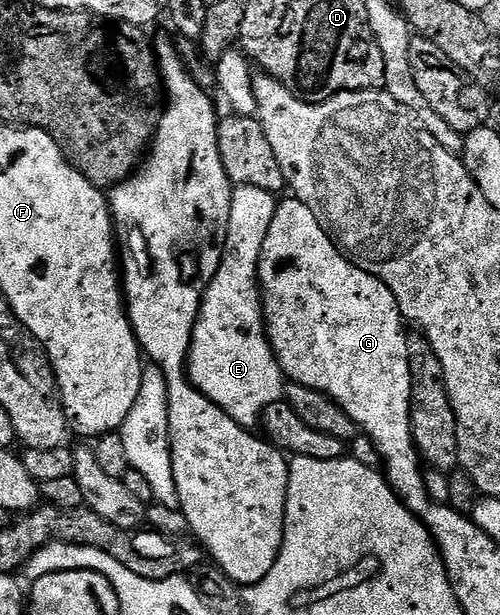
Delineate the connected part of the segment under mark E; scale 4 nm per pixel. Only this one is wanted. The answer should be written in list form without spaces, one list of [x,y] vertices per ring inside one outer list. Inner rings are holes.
[[[237,185],[233,188],[228,234],[222,246],[224,254],[214,279],[204,293],[204,301],[200,304],[200,314],[192,332],[192,346],[188,352],[186,372],[192,384],[198,391],[202,391],[202,395],[209,397],[215,405],[221,405],[230,415],[230,419],[234,419],[245,427],[256,427],[261,424],[266,407],[270,407],[270,403],[283,398],[286,384],[284,372],[280,370],[272,344],[268,342],[264,303],[258,284],[262,243],[266,239],[266,231],[270,231],[270,222],[274,220],[277,204],[277,194],[262,191],[262,187]]]

